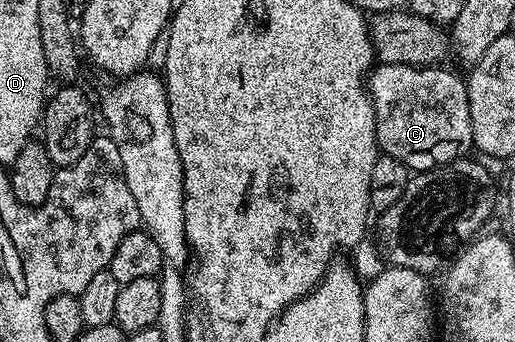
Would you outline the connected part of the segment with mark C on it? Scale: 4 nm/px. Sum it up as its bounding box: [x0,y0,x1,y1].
[367,62,474,173]

